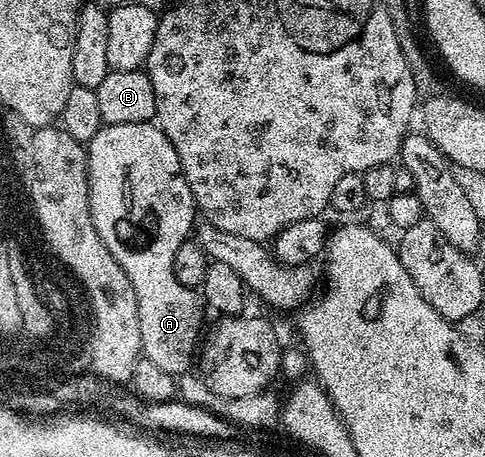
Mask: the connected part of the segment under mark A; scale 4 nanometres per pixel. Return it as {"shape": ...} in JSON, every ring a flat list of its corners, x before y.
{"shape":[[155,122,101,126,100,132,86,145,86,150,88,152,88,205,90,217,94,221,94,229,98,229,98,237,102,237,106,249,110,249,110,253,114,253,114,261,118,261,118,265,122,265,122,269,126,269,126,277,130,277,130,285,134,285,134,297,138,301,138,325,142,333,140,350,143,358,154,361,154,364,158,365,159,369,165,370,166,373,175,377,191,372,194,367,194,360,198,355,198,344,202,339,200,326,204,323,206,307,202,302,201,296,193,288,182,285,174,277,174,253,178,253,178,245,189,242,190,236,194,231,194,224,198,219,198,208,195,201,192,200,190,185,182,173,182,165,178,161,178,153,174,149,172,142,165,137,163,131,160,130]]}

